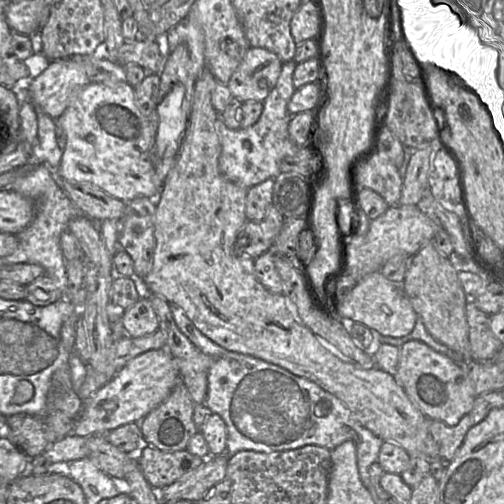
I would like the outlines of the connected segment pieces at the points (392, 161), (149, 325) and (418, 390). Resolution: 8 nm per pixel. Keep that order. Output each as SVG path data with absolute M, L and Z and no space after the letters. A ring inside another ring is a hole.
M384 126L378 143L378 152L361 163L356 172L360 189L368 188L378 193L389 207L399 205L403 177L400 167L404 159L404 146L400 140Z
M139 298L134 305L125 309L121 321L126 334L133 338L150 335L159 329L159 319L148 298Z
M410 340L401 346L394 376L412 403L428 418L453 426L473 409L477 394L462 366L421 341Z

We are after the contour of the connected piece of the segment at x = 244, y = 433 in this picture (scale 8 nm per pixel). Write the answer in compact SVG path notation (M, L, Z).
M172 305L171 312L180 330L203 353L214 358L203 403L226 423L227 451L224 454L228 458L241 450L269 453L310 444L332 450L352 440L356 444L359 475L365 487L368 486L369 468L378 462L384 440L357 421L337 396L279 365L224 349L202 334L180 307Z

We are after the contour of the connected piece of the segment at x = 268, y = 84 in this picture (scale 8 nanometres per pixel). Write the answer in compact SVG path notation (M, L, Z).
M249 47L227 86L242 102L263 102L275 87L283 62L273 52Z

